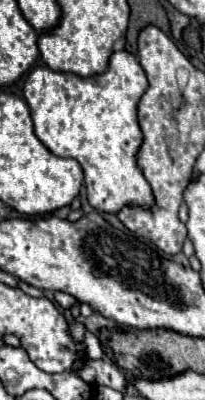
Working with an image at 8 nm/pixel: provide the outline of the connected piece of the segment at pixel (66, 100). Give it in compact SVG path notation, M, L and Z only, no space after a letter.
M115 51L109 57L107 71L91 77L79 77L75 73L53 71L49 67L35 67L23 85L23 97L31 109L31 117L35 123L35 135L39 141L59 157L71 157L79 161L85 173L87 199L97 211L117 213L123 205L133 203L141 207L149 207L153 203L151 187L145 181L141 169L135 163L137 147L141 145L141 129L137 127L137 99L145 93L145 71L141 69L135 55L129 51Z

